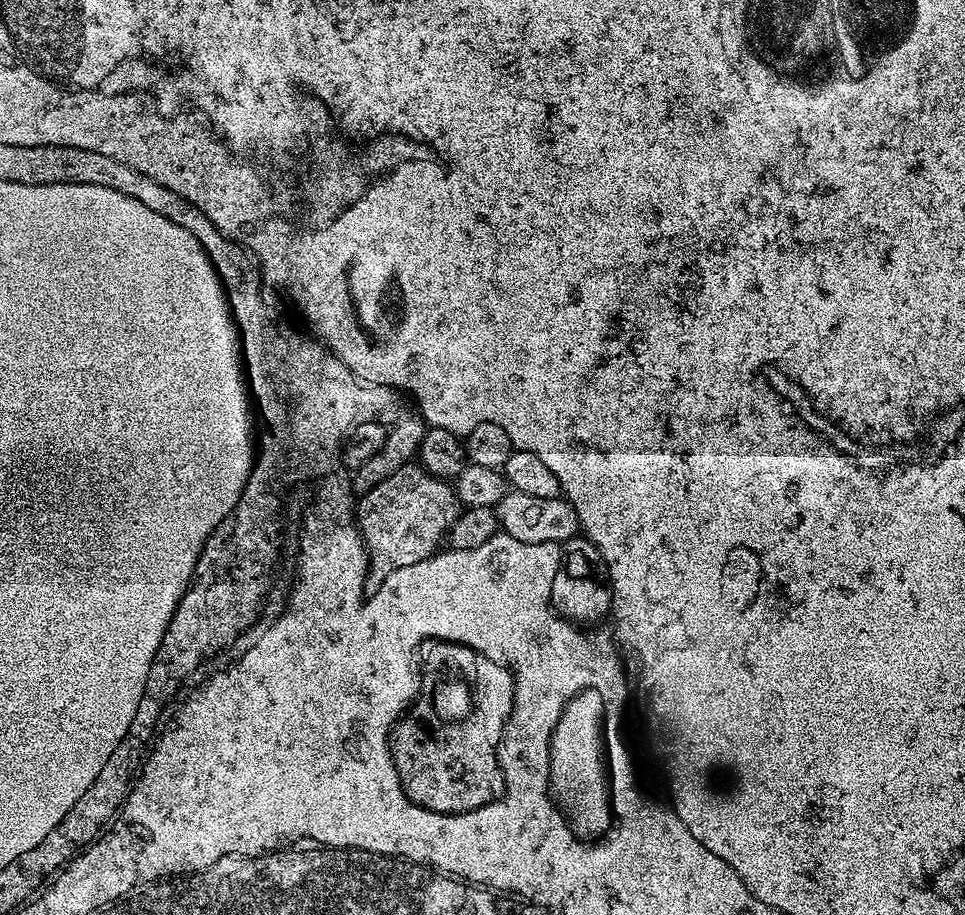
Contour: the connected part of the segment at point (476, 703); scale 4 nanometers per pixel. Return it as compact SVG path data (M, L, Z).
M425 640L422 648L423 652L425 651L424 672L422 668L423 683L425 680L426 683L433 683L432 685L435 685L437 682L443 681L445 679L444 672L449 672L447 674L449 677L459 678L468 685L472 693L472 709L470 709L467 716L465 716L464 719L459 722L438 722L438 717L431 703L429 703L427 699L423 700L423 698L420 698L417 699L414 704L414 712L416 708L416 716L412 716L413 714L405 715L403 719L397 723L396 727L392 729L392 734L390 737L390 743L392 746L392 761L398 770L400 785L404 788L404 798L410 802L414 802L418 806L422 806L426 810L430 810L431 812L441 812L447 816L457 816L463 812L476 812L478 809L487 806L487 804L494 803L494 801L500 799L500 797L504 795L504 775L500 769L500 758L498 753L504 738L504 727L508 724L508 719L512 713L512 703L514 702L514 694L516 693L514 678L512 677L512 672L506 667L506 665L494 662L486 654L482 654L478 650L474 650L465 644L451 644L449 640Z

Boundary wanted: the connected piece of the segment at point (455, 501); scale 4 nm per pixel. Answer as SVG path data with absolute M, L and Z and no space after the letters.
M409 462L403 464L400 469L394 474L390 474L390 478L386 478L386 482L378 482L378 486L374 486L374 490L370 490L365 496L359 497L358 500L358 523L360 525L361 533L364 537L364 547L367 548L369 557L376 558L380 555L382 559L389 560L391 567L395 568L412 568L418 562L425 560L427 556L436 555L438 549L441 547L442 541L447 537L448 530L452 523L460 516L462 505L459 498L456 496L455 487L449 481L439 480L438 477L430 475L426 469L420 467L419 463Z

